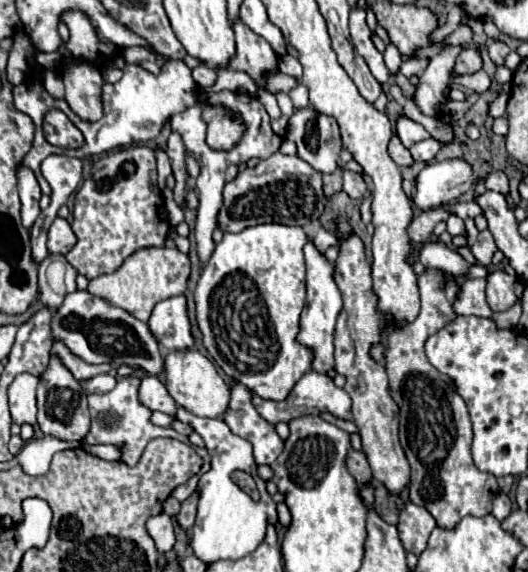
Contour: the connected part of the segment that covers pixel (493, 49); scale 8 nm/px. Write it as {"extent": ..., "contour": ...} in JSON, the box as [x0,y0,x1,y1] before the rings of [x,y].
{"extent":[489,40,509,66],"contour":[[[499,40],[491,42],[491,46],[489,46],[489,56],[491,56],[491,60],[495,62],[495,66],[505,66],[507,54],[509,54],[509,48],[507,48],[503,42],[499,42]]]}

